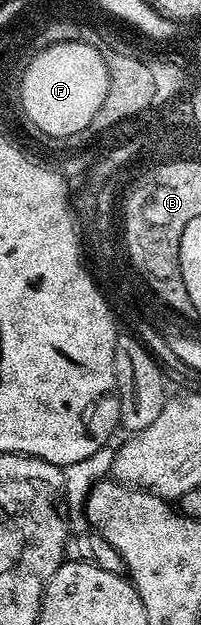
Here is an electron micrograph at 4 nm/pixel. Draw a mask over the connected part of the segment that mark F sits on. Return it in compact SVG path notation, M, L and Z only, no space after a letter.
M55 43L37 54L22 72L23 104L20 109L29 117L37 130L42 130L49 140L69 137L91 124L99 104L107 96L109 77L107 65L99 52L85 43Z

